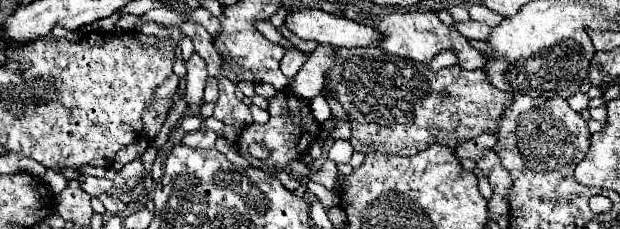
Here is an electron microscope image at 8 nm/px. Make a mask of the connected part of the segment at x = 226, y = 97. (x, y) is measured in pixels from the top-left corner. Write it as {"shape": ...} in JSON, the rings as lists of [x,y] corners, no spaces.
{"shape":[[[218,75],[218,83],[220,83],[220,97],[214,107],[214,117],[224,121],[226,125],[236,125],[240,129],[254,123],[250,109],[244,103],[236,101],[236,97],[234,97],[236,85],[230,79],[220,77],[220,75]]]}

